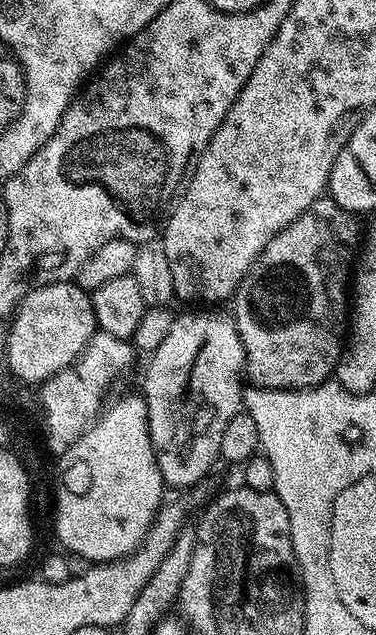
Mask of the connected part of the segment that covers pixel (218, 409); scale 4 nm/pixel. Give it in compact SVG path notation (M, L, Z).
M187 310L187 313L176 315L173 327L165 337L165 342L157 346L155 352L150 353L147 364L147 373L143 376L143 389L141 395L147 402L147 425L149 426L149 438L153 442L153 450L157 458L157 466L161 470L161 478L168 489L184 488L190 489L192 486L206 481L207 471L214 466L215 460L220 459L219 447L221 438L225 435L225 426L229 426L230 420L241 411L243 406L243 390L245 387L245 361L243 358L243 343L235 329L235 321L230 315L218 316L215 310Z

